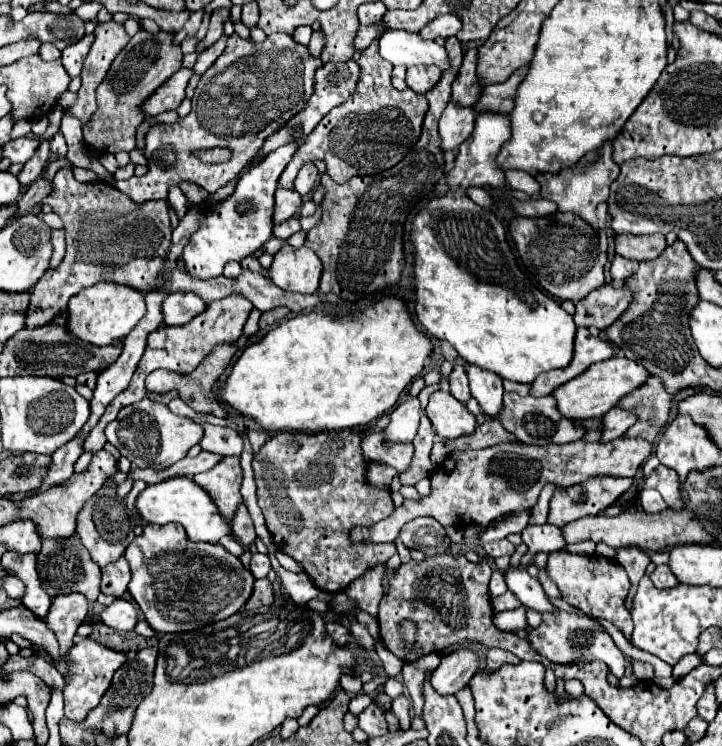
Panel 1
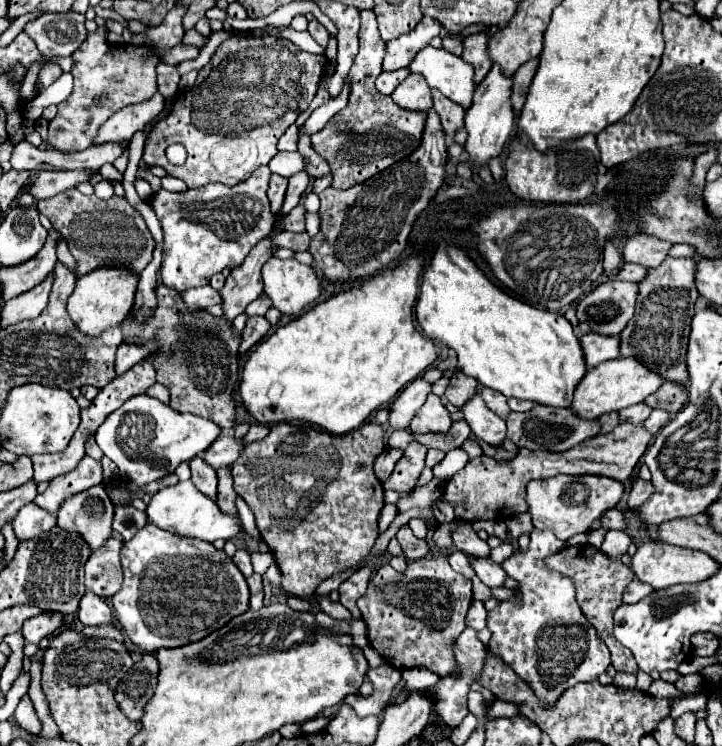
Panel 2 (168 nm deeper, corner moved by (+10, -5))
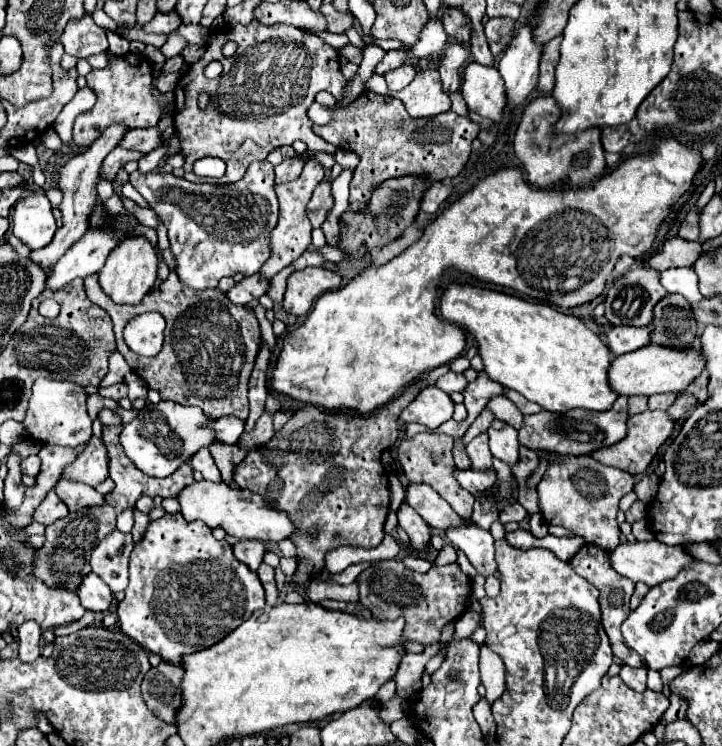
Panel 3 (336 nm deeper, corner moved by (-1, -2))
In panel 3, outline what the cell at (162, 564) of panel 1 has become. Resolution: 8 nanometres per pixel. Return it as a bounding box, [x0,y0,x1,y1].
[117,513,265,663]

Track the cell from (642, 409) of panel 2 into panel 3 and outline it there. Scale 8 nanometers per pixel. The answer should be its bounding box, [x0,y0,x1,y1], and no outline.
[649,393,677,411]

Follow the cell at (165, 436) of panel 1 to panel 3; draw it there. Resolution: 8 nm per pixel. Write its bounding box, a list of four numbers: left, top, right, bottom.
[119,401,245,477]

